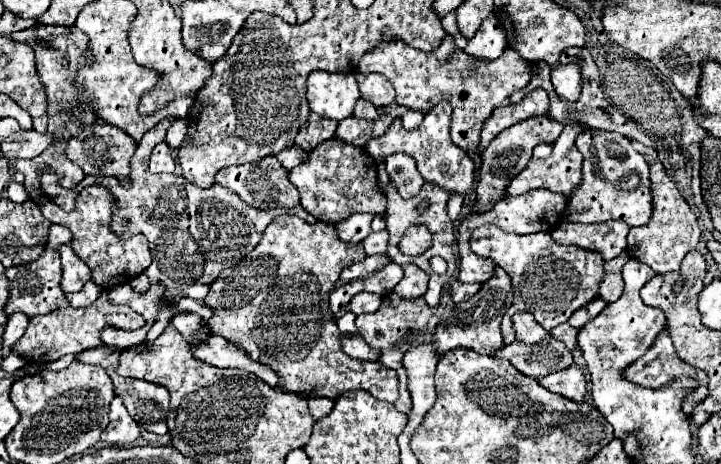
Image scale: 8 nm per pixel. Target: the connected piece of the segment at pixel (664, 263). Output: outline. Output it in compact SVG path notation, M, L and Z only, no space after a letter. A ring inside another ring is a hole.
M632 142L632 146L636 152L640 152L646 158L646 162L650 166L652 218L648 220L648 224L644 224L640 228L630 228L630 232L628 232L628 254L630 254L630 258L636 258L636 260L648 264L656 274L668 274L668 272L678 270L682 258L690 250L696 248L696 244L700 240L698 220L696 220L696 214L690 210L688 202L682 198L676 184L666 174L662 162L658 160L658 152L640 144L640 142Z

